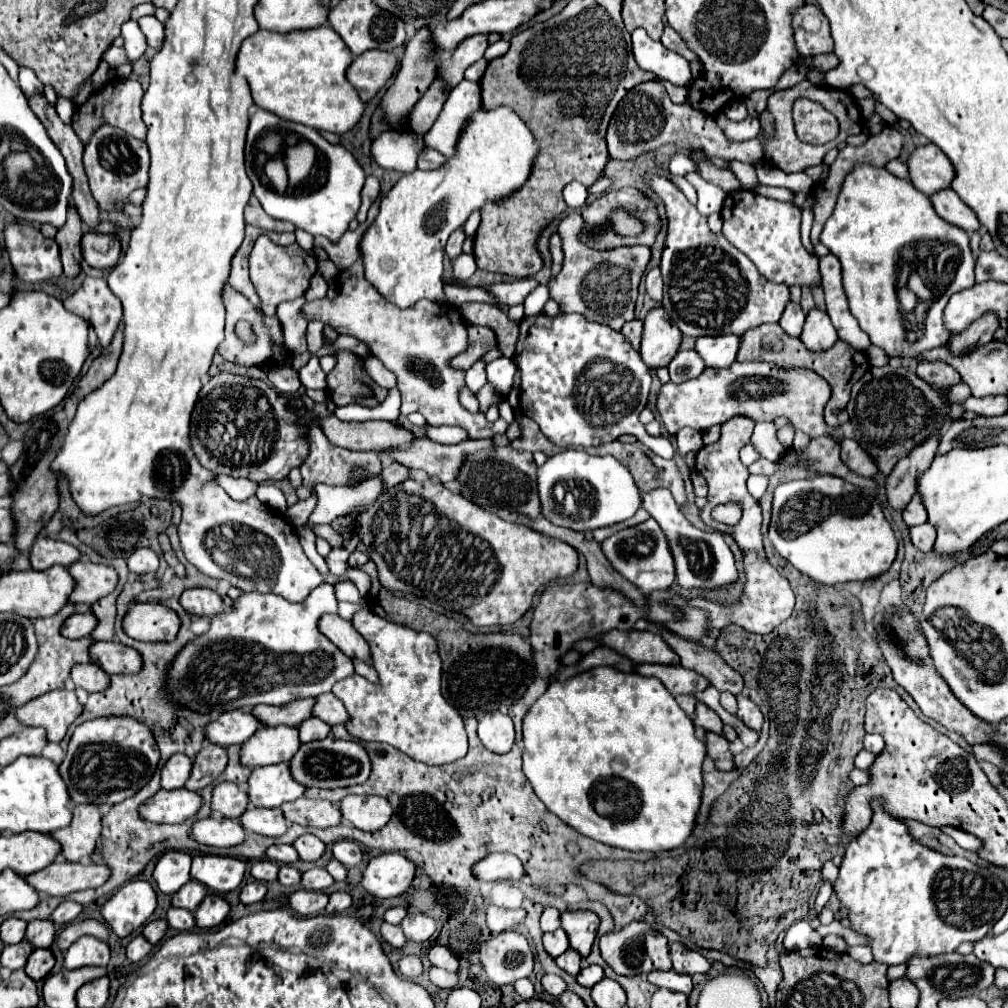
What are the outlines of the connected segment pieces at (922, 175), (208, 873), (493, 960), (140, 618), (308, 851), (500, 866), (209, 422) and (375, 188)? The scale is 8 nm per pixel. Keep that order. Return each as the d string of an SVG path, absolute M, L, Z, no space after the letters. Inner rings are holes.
M933 143L917 147L909 155L907 167L909 167L909 179L911 179L911 183L919 191L923 191L925 195L931 195L937 189L949 187L951 179L955 177L955 169L953 169L951 161Z
M197 855L193 857L191 877L215 893L229 893L237 889L245 875L245 863L237 857Z
M503 931L481 945L481 963L495 985L511 985L533 971L533 951L525 935Z
M133 603L123 619L123 631L137 641L173 641L181 621L161 603Z
M301 835L299 839L295 839L293 847L303 861L317 861L325 853L325 843L315 835Z
M491 853L475 865L475 875L481 881L521 881L527 873L523 863L509 853Z
M219 373L211 377L195 403L193 415L191 415L191 449L197 457L197 461L213 471L213 473L225 473L231 477L247 477L255 483L261 481L273 481L273 479L283 479L289 475L293 467L299 467L303 463L303 457L307 457L307 441L303 429L297 421L295 411L303 405L301 399L291 399L287 401L281 393L271 389L267 383L251 377L241 377L241 375L231 375L231 373ZM287 403L293 405L293 409L287 409Z
M367 177L367 181L365 181L365 187L363 187L363 191L361 191L361 209L359 209L359 213L357 213L357 221L359 223L363 223L365 219L367 219L367 211L369 211L369 207L373 205L373 201L379 197L379 181L375 179L375 177Z

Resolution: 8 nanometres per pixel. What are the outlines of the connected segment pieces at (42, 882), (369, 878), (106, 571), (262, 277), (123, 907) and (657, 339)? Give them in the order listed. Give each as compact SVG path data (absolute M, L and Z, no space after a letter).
M57 859L47 869L41 869L37 873L31 873L25 877L41 895L53 895L53 897L65 897L73 891L101 887L103 881L107 881L111 875L111 869L107 865L97 863L71 863L65 859Z
M381 853L369 861L363 873L363 887L381 899L397 897L411 887L415 873L415 863L401 853Z
M87 559L75 561L69 573L77 579L75 593L71 593L73 603L95 603L117 587L117 571L103 563L91 563Z
M261 235L255 241L255 247L251 251L251 259L249 259L249 273L251 273L251 281L261 297L261 305L263 305L263 313L273 317L277 313L277 303L283 301L291 301L297 297L303 297L307 287L309 287L309 279L313 277L313 273L317 271L317 259L313 257L313 253L303 251L297 243L281 247L269 241L267 235Z
M135 879L123 885L105 905L103 919L117 937L127 937L143 927L157 907L155 889L149 881Z
M655 307L645 317L645 329L641 339L641 359L649 369L667 367L675 357L681 343L677 325L663 313L663 307Z

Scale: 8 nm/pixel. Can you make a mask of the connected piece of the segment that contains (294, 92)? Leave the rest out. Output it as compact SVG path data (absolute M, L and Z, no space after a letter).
M329 25L289 33L259 29L243 41L235 71L249 81L253 101L261 109L273 111L287 121L345 133L359 121L365 107L353 85L345 79L345 69L351 61L351 51Z

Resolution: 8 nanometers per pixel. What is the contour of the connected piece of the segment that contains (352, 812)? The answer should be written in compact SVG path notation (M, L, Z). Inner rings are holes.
M351 795L339 805L345 821L361 831L379 831L393 815L393 807L387 797L381 795Z

